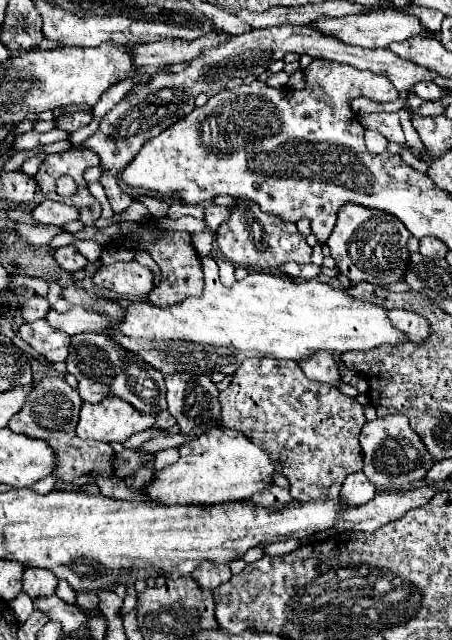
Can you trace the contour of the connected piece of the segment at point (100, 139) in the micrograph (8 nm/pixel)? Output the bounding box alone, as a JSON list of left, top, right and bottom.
[83,26,435,214]

